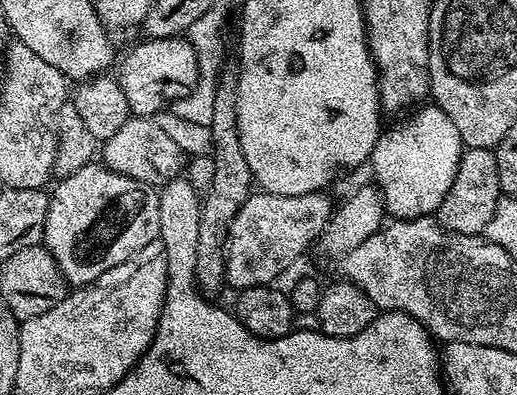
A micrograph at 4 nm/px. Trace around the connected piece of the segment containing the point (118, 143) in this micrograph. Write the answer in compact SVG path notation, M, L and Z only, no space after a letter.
M130 115L123 126L100 149L100 161L120 175L128 175L147 187L158 187L179 176L184 169L182 149L169 128L158 125L150 117Z

